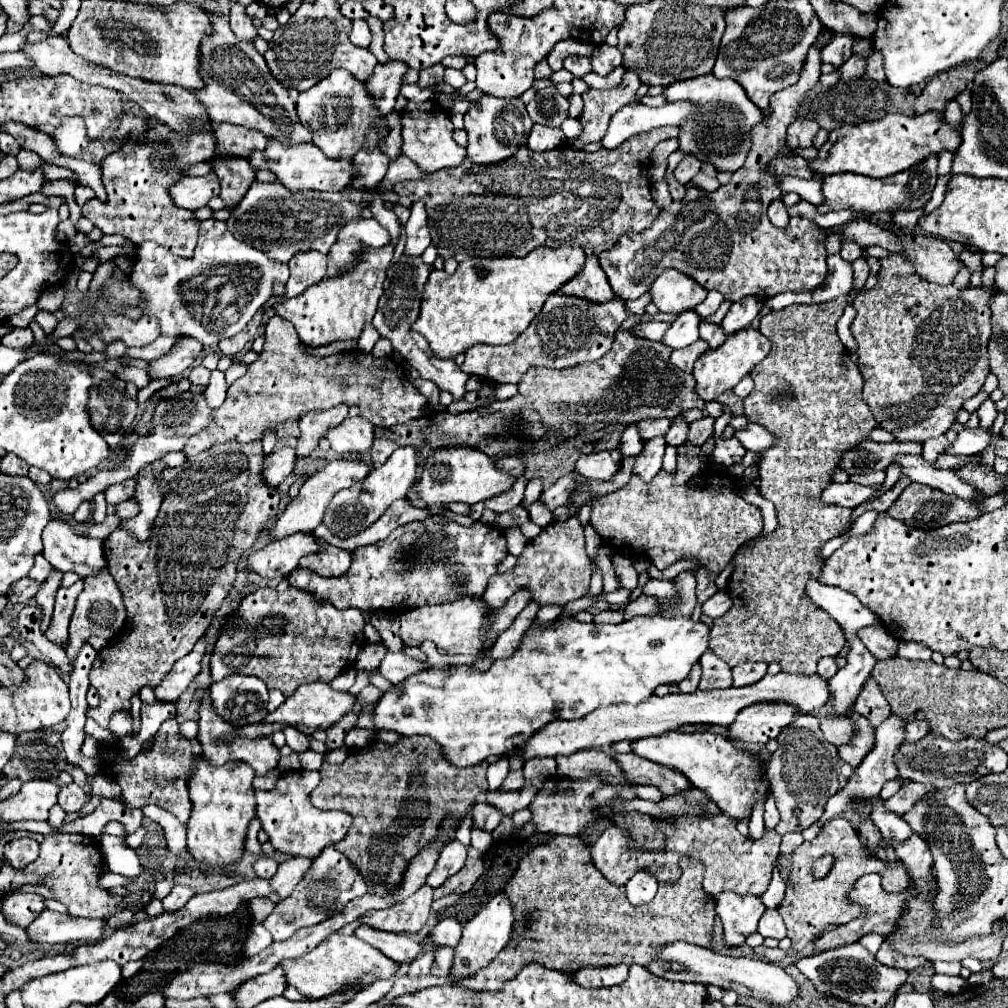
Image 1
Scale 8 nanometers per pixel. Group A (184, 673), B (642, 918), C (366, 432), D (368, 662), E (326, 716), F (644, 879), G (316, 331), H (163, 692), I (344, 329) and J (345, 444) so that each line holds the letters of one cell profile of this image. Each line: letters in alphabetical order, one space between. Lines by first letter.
A H
B
C J
D
E
F
G I

